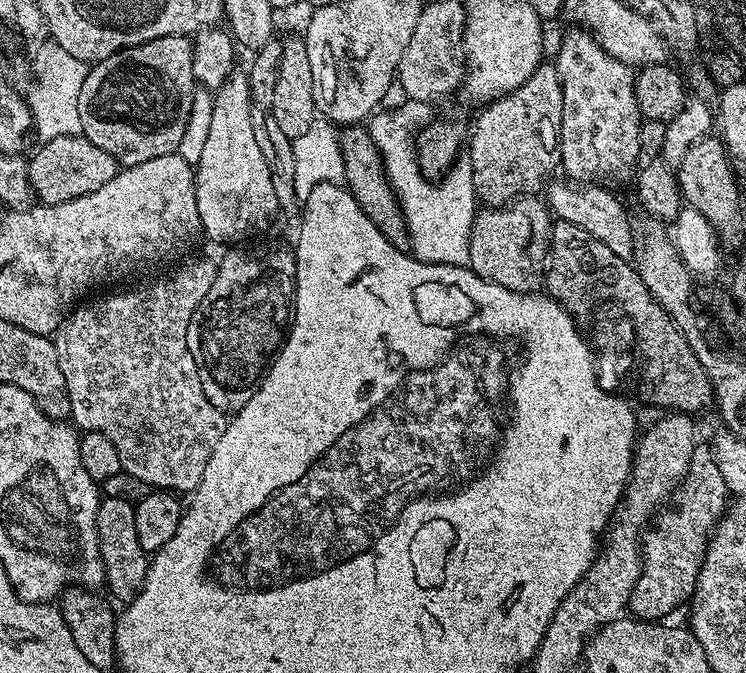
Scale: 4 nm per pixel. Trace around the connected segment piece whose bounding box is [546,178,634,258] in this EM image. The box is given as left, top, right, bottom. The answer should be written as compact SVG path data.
M571 178L556 179L549 179L546 184L546 189L548 188L546 203L553 217L566 222L574 222L574 226L582 226L586 234L594 234L598 242L610 246L610 250L614 250L616 256L631 257L634 252L634 232L632 236L628 227L631 226L632 220L615 194L607 192L604 189L607 187L600 182L585 182Z

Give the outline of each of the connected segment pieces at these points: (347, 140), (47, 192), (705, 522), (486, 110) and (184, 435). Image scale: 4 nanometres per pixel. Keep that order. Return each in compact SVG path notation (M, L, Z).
M347 125L338 136L340 141L340 155L344 162L343 179L353 198L362 206L368 219L382 230L387 240L403 241L406 236L404 213L400 210L400 202L392 185L388 183L388 176L384 172L384 162L376 144L372 140L371 131L363 125Z
M59 136L53 140L45 140L39 145L33 156L27 157L28 177L35 199L41 205L68 204L74 198L82 198L86 194L94 194L116 177L118 165L106 150L94 146L83 136Z
M704 446L697 447L684 479L647 525L642 537L640 577L628 599L628 608L635 619L660 622L679 604L687 605L691 601L708 549L708 539L728 511L729 503L726 479L718 470L714 452Z
M541 62L526 82L496 100L489 100L479 111L476 125L472 128L472 141L466 144L466 158L472 167L477 201L484 206L503 206L511 204L519 196L535 193L536 187L540 183L541 187L560 164L562 82L556 73L555 63Z
M192 260L189 264L182 265L180 272L174 273L173 276L164 276L161 280L154 281L153 284L144 284L141 288L128 288L125 292L104 296L101 300L94 301L93 304L81 303L79 306L73 307L72 311L68 313L68 319L54 333L54 343L58 350L58 362L62 370L64 388L68 391L68 410L71 423L84 432L106 434L106 438L110 438L110 442L114 442L114 447L118 450L121 469L125 473L129 472L134 479L148 484L144 486L152 490L167 490L173 494L195 493L196 488L202 482L202 474L206 474L206 462L212 460L214 446L218 446L222 442L226 423L225 413L216 409L210 402L210 398L206 398L206 390L202 390L202 378L198 378L198 366L194 362L194 354L190 354L188 345L190 318L194 318L194 310L198 310L202 298L206 298L206 294L210 294L210 286L214 286L215 277L216 264L213 261Z

